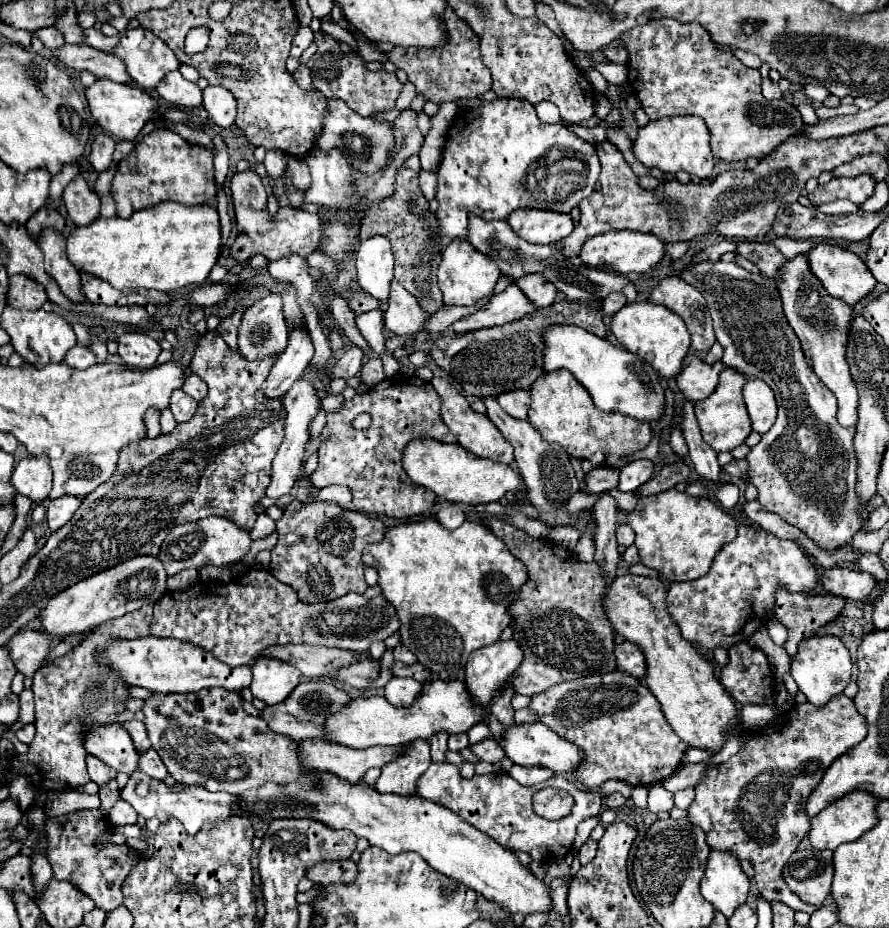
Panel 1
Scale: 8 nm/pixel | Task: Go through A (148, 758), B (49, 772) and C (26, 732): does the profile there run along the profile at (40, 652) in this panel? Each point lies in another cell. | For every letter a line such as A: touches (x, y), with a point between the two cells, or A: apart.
A: apart
B: touches (37, 670)
C: apart

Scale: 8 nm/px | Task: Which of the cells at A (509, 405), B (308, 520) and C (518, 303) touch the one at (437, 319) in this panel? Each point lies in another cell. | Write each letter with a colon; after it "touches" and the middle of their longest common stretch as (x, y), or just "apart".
A: apart
B: apart
C: touches (464, 316)

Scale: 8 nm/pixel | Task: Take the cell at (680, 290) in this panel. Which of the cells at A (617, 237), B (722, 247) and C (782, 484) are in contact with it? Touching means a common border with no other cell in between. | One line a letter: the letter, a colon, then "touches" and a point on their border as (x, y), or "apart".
A: apart
B: apart
C: touches (705, 301)

